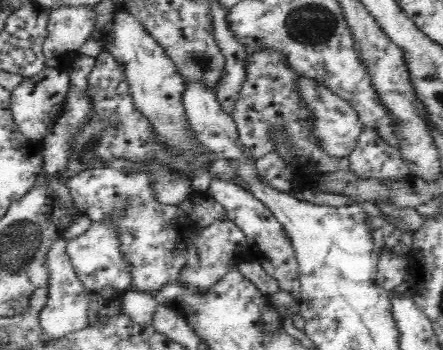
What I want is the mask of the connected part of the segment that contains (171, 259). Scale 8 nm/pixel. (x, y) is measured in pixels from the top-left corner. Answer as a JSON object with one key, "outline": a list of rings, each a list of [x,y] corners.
{"outline":[[[104,166],[102,168],[88,169],[75,173],[66,183],[70,190],[70,196],[74,206],[78,208],[80,215],[88,216],[93,222],[104,221],[110,218],[116,222],[116,228],[120,232],[120,248],[129,263],[132,263],[132,283],[130,289],[152,294],[168,282],[178,280],[181,270],[187,263],[188,247],[195,237],[196,224],[186,212],[176,205],[164,205],[156,200],[156,194],[152,190],[151,177],[148,169],[128,172]]]}

